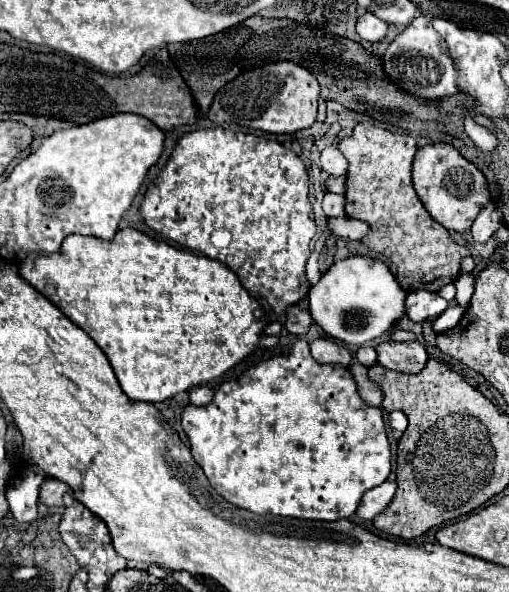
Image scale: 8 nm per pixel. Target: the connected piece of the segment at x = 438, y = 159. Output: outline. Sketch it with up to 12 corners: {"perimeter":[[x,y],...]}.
{"perimeter":[[449,143],[417,151],[429,215],[467,231],[491,201],[485,175]]}

